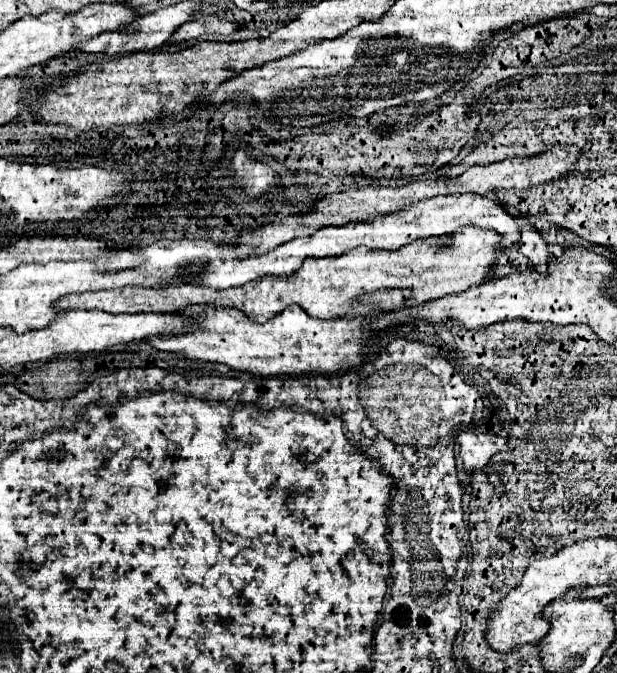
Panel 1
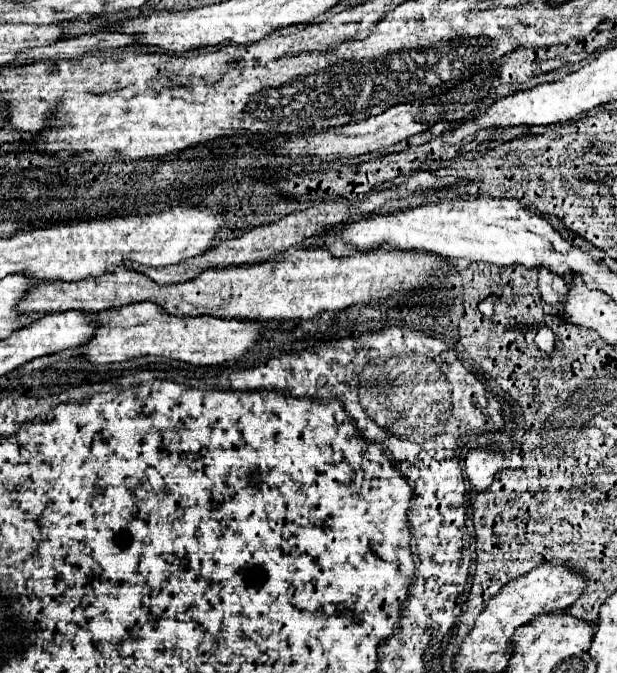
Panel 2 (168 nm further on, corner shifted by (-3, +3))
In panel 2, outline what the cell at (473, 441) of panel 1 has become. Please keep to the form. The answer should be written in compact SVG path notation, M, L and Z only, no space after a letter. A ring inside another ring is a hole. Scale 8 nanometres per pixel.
M471 450L465 458L465 472L471 486L477 492L489 490L497 472L505 468L521 468L525 470L523 458L509 450Z

